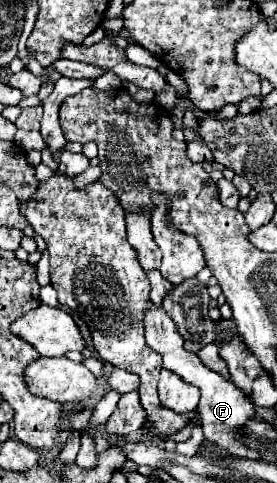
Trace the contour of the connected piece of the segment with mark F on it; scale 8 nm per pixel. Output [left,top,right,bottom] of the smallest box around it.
[145,304,261,460]

